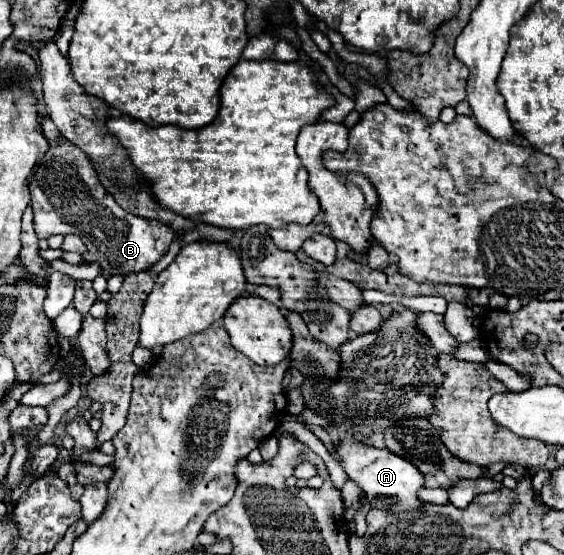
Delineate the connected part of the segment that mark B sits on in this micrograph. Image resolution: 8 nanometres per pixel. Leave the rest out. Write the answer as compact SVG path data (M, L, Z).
M59 136L55 146L49 146L47 150L47 168L37 168L35 170L35 182L31 184L31 208L35 214L35 232L39 238L49 238L55 234L77 234L87 246L87 254L83 254L85 262L99 262L107 272L117 272L117 274L129 274L129 272L141 272L149 270L161 256L163 252L167 254L171 242L175 240L175 234L161 222L157 220L147 220L141 216L135 216L127 210L123 210L113 196L103 188L99 182L97 172L89 164L87 154L83 154L75 144Z

